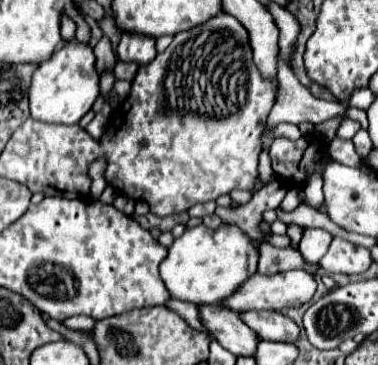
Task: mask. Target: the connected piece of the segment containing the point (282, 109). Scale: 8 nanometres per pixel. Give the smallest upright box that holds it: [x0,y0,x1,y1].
[261,54,349,150]

